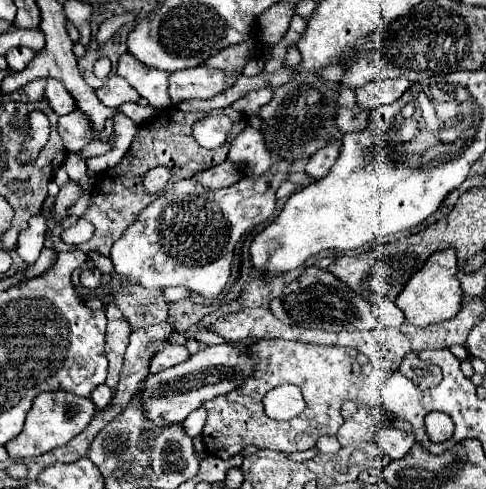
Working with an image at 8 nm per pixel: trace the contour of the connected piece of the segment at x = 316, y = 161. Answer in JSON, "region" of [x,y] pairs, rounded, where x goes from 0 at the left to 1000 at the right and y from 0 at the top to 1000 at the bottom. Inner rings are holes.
{"region":[[[693,288],[693,292],[681,292],[677,301],[665,301],[660,309],[652,309],[652,313],[636,325],[628,350],[632,350],[640,362],[648,362],[648,366],[665,366],[665,362],[677,354],[681,337],[689,333],[689,325],[693,325],[698,313],[702,313],[702,292],[698,292],[698,288]]]}

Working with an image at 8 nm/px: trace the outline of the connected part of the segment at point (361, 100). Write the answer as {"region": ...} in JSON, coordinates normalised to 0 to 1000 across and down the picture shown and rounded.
{"region":[[[837,162],[763,166],[730,186],[735,215],[755,227],[772,227],[776,219],[817,207],[833,190],[833,182],[842,182],[842,174],[846,174],[846,166],[837,166]]]}

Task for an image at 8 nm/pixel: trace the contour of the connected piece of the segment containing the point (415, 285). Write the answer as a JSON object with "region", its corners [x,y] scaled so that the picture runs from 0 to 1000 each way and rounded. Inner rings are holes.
{"region":[[[932,509],[899,513],[891,517],[870,550],[846,566],[846,575],[833,583],[833,591],[821,599],[813,624],[833,640],[833,652],[850,665],[883,665],[883,661],[907,661],[920,652],[932,652],[949,632],[949,579],[940,575],[940,526]]]}

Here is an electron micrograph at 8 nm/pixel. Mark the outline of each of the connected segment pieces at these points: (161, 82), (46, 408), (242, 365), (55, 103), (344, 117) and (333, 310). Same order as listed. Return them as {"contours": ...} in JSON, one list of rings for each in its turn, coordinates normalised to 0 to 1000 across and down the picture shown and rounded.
{"contours":[[[[257,108],[241,129],[241,153],[261,162],[286,186],[286,194],[307,207],[311,219],[319,223],[348,219],[348,194],[344,194],[348,149],[331,141],[311,141],[294,133],[286,121],[278,121],[270,108]]],[[[113,800],[113,804],[84,804],[72,812],[64,840],[56,845],[51,873],[43,890],[23,898],[10,918],[23,939],[51,939],[51,935],[80,935],[105,918],[117,918],[134,906],[142,906],[154,890],[163,890],[183,861],[195,849],[195,832],[187,816],[158,812],[138,800]]],[[[434,706],[422,718],[393,726],[381,742],[352,751],[348,759],[331,759],[323,767],[307,767],[298,775],[298,791],[290,800],[290,836],[298,853],[331,873],[348,873],[360,865],[377,865],[385,849],[455,804],[471,804],[479,791],[496,787],[500,775],[521,767],[529,738],[504,722],[504,714],[488,714],[475,706]]],[[[101,162],[101,174],[97,174],[97,202],[101,202],[101,215],[117,235],[138,235],[146,227],[154,227],[154,211],[150,211],[150,198],[134,186],[130,170],[117,166],[117,162]]],[[[730,219],[726,227],[718,227],[718,223],[693,227],[693,264],[702,276],[726,272],[726,268],[747,268],[755,260],[755,247],[759,247],[759,231],[739,227],[739,219]]],[[[632,546],[615,571],[595,579],[582,599],[558,616],[553,632],[582,661],[611,669],[648,669],[665,677],[743,677],[784,665],[751,611],[710,587],[710,579],[689,562],[656,546]]]]}

